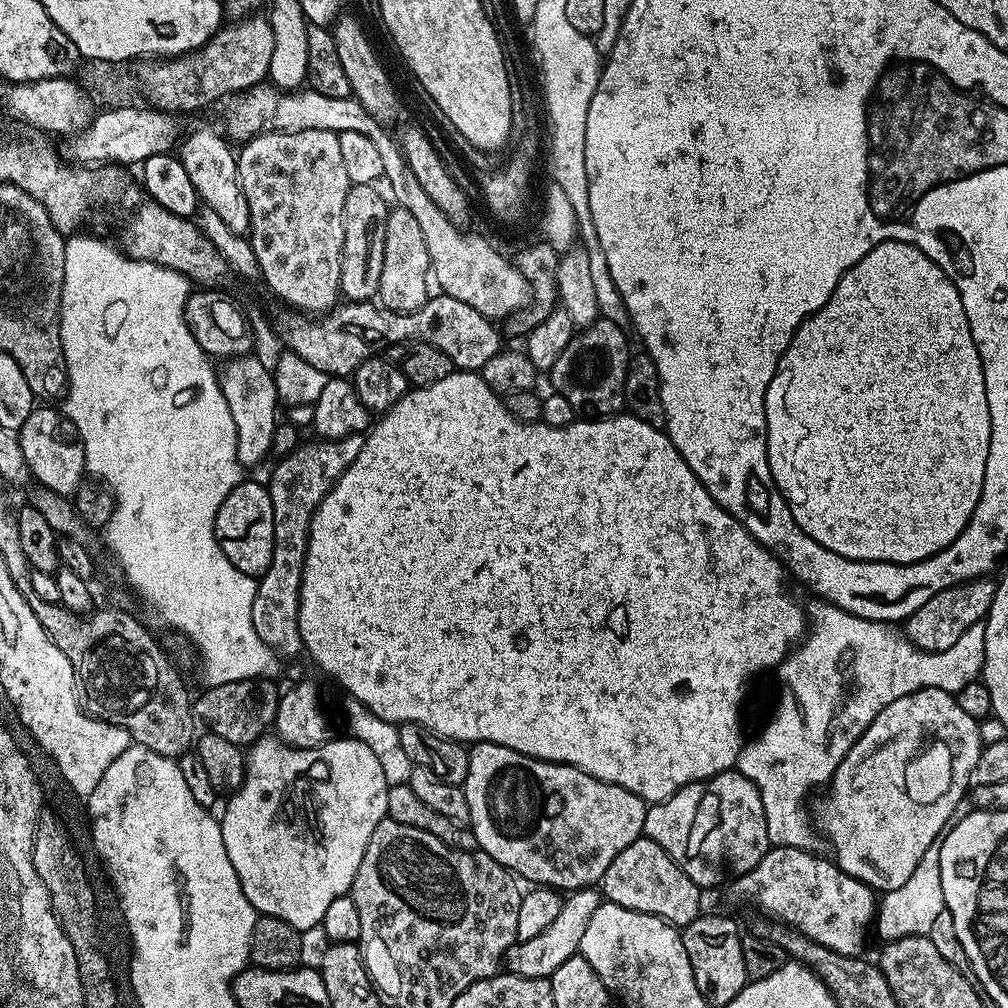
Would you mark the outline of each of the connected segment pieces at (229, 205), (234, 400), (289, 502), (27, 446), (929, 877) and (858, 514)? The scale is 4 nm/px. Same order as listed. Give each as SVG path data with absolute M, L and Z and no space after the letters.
M208 128L194 129L185 140L183 137L179 141L178 155L186 174L190 176L190 182L194 182L194 190L200 195L200 204L214 210L214 214L218 214L218 218L222 218L222 222L234 230L234 234L242 236L248 231L250 212L236 173L237 153L233 145L217 132L211 132Z
M256 354L234 356L223 361L224 369L219 369L220 389L230 406L230 418L236 427L236 445L241 465L260 464L272 452L272 435L278 423L278 380L256 357Z
M347 436L341 440L317 439L316 444L301 443L291 456L277 459L272 477L266 480L270 502L274 506L274 554L270 566L259 577L254 594L252 621L258 638L276 652L277 657L301 655L304 643L300 637L298 612L304 559L314 510L338 482L338 478L358 458L364 436Z
M52 406L33 407L30 418L22 422L18 435L22 446L22 456L26 458L31 479L37 480L35 483L39 487L49 488L62 496L72 498L75 497L77 488L86 480L84 450L75 439L67 440L60 433L62 416L57 409L56 412Z
M932 844L922 862L918 862L914 874L907 882L902 882L898 890L890 890L879 897L874 921L874 932L881 936L881 941L897 940L907 936L926 936L930 926L934 926L938 914L945 912L942 894L942 874L940 873L940 845Z
M887 240L875 244L866 258L846 270L838 286L834 286L834 294L830 294L826 306L798 326L790 346L786 346L776 364L774 378L770 378L770 386L764 395L764 405L770 474L790 506L794 522L798 522L798 526L802 526L814 542L826 546L826 550L834 550L834 554L842 554L842 558L851 560L913 564L946 550L946 546L950 546L950 542L966 530L974 514L974 506L978 506L978 498L982 494L986 454L990 454L992 427L990 406L986 402L986 378L978 346L974 346L974 334L970 330L966 310L962 310L962 298L952 279L934 261L926 258L922 250L901 240Z

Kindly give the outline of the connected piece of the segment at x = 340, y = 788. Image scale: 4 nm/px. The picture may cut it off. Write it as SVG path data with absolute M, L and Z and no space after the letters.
M275 734L261 736L247 749L242 786L227 797L228 805L224 808L224 817L219 817L218 820L222 826L222 840L226 842L226 854L232 856L232 865L238 872L238 880L242 882L242 892L246 894L246 898L250 898L250 906L254 906L261 917L266 916L264 918L294 926L301 934L311 933L311 928L319 929L326 910L334 903L334 898L342 898L351 893L358 866L362 866L362 854L366 854L366 846L370 846L370 834L374 834L378 822L386 819L388 814L386 794L390 786L386 782L386 774L382 774L382 762L378 762L374 750L370 750L366 742L355 738L347 739L333 738L320 748L292 748Z

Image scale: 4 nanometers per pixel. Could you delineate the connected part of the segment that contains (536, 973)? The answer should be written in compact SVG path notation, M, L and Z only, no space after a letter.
M595 887L577 888L571 893L572 897L564 900L562 910L558 910L558 918L542 930L542 934L534 934L534 938L521 940L508 949L506 968L509 973L530 979L549 979L562 962L577 955L582 942L582 934L586 934L586 925L590 923L590 917L594 910L602 903L602 896Z

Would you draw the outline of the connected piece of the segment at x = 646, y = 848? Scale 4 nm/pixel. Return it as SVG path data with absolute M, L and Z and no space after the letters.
M641 838L630 842L606 870L602 881L602 896L607 903L626 906L626 910L638 910L642 914L654 914L667 924L683 930L702 915L700 896L702 890L658 846L658 842Z

